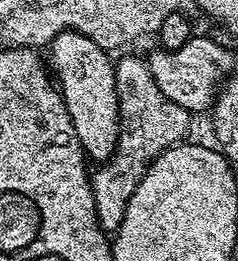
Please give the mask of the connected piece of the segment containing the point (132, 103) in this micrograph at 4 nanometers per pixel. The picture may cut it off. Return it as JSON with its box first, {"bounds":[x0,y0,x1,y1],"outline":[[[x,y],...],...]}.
{"bounds":[91,55,190,233],"outline":[[[129,55],[126,59],[117,59],[115,63],[115,81],[117,82],[117,96],[119,97],[119,117],[121,118],[121,132],[117,138],[117,148],[113,151],[113,159],[121,163],[137,163],[137,167],[125,167],[121,175],[126,179],[118,191],[108,191],[100,187],[100,183],[109,183],[113,179],[113,171],[109,165],[101,165],[98,171],[91,175],[92,182],[97,184],[93,189],[97,220],[106,233],[116,232],[123,221],[123,213],[127,209],[127,201],[135,193],[141,178],[147,169],[163,154],[167,148],[176,147],[186,138],[189,131],[190,112],[184,111],[175,101],[163,97],[159,85],[155,85],[153,74],[148,62],[144,58],[136,59]]]}

